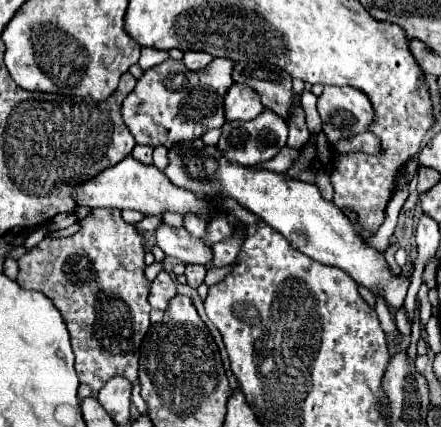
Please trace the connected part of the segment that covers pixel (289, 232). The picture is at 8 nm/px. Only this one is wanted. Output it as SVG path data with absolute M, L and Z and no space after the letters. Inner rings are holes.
M201 140L171 148L169 160L171 162L165 168L165 176L179 188L191 190L197 196L223 194L237 200L241 206L249 208L269 226L279 230L295 250L307 254L317 262L343 268L359 286L365 286L373 294L379 294L389 308L399 310L403 306L409 278L393 274L383 252L359 238L349 218L333 202L323 200L315 184L285 180L283 174L267 170L251 170L239 168L239 164L225 164L225 160L221 160L221 152L217 152L215 146L203 146Z

